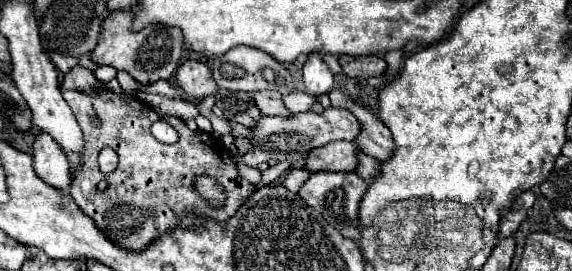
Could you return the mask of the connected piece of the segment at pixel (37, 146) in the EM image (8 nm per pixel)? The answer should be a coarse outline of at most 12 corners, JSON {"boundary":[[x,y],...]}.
{"boundary":[[39,132],[33,166],[41,180],[67,190],[71,166],[65,150]]}

